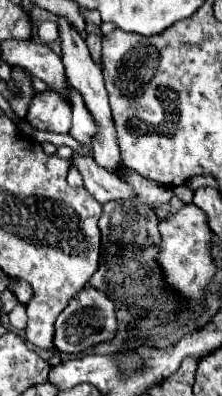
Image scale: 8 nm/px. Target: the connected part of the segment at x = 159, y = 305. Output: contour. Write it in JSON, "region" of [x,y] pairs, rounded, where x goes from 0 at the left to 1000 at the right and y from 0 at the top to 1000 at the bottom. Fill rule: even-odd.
{"region":[[[554,417],[563,437],[518,437],[536,452],[572,452],[572,467],[608,477],[608,508],[491,508],[464,518],[464,543],[446,553],[455,578],[455,654],[446,679],[410,699],[401,720],[464,735],[509,765],[536,821],[752,821],[770,816],[806,790],[788,780],[815,780],[797,755],[770,755],[770,745],[743,745],[725,684],[698,664],[707,629],[716,629],[716,583],[707,563],[716,553],[671,523],[671,508],[770,508],[779,477],[752,477],[752,467],[698,467],[689,457],[662,457],[626,447],[626,437],[590,437]]]}

